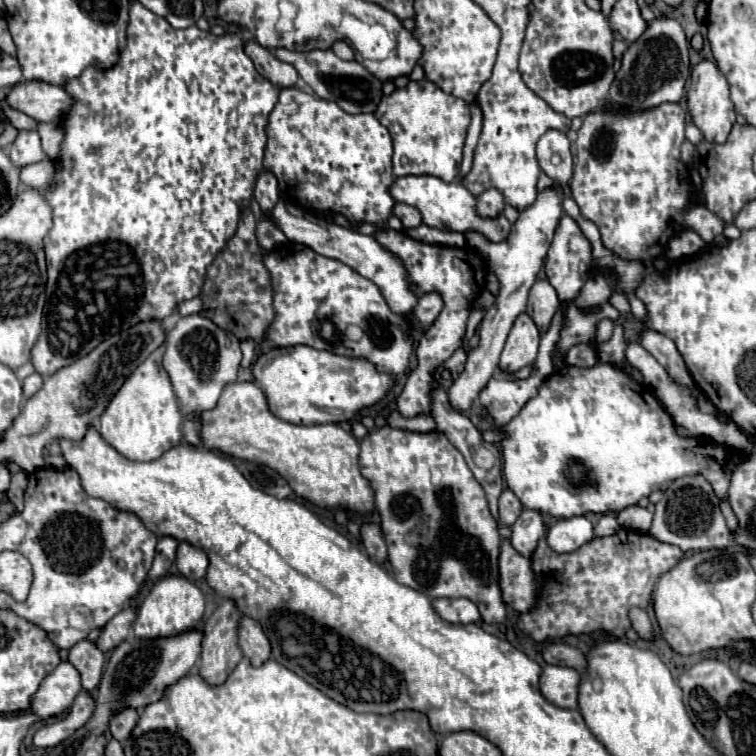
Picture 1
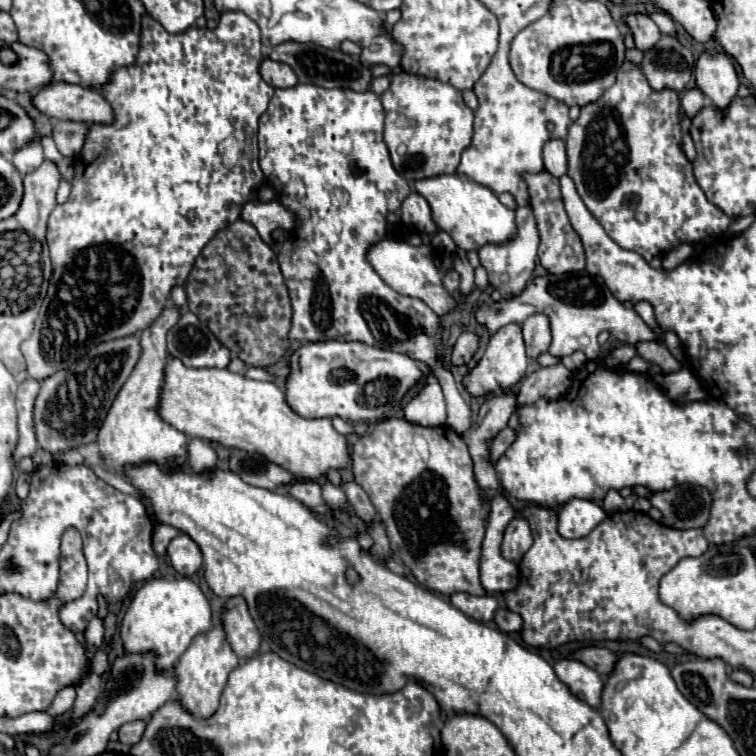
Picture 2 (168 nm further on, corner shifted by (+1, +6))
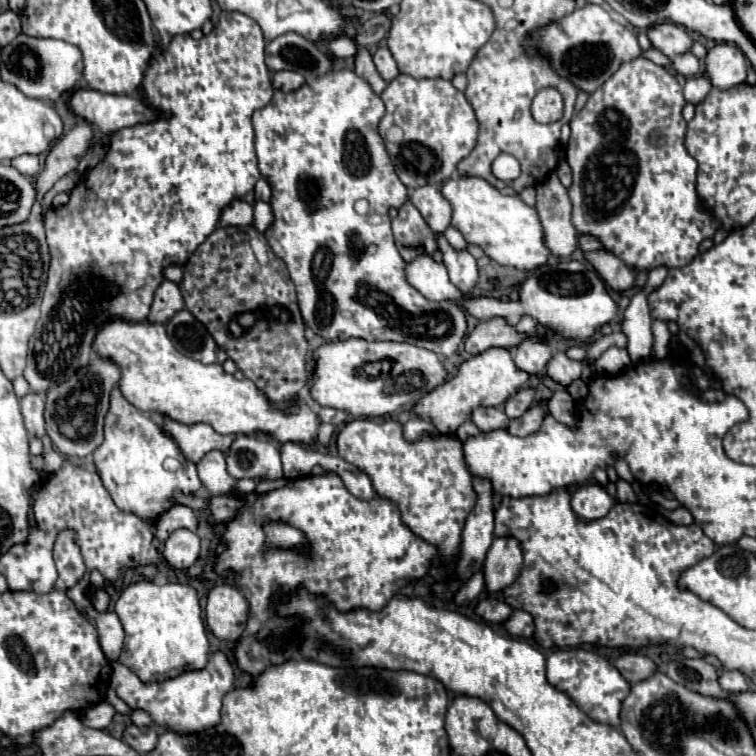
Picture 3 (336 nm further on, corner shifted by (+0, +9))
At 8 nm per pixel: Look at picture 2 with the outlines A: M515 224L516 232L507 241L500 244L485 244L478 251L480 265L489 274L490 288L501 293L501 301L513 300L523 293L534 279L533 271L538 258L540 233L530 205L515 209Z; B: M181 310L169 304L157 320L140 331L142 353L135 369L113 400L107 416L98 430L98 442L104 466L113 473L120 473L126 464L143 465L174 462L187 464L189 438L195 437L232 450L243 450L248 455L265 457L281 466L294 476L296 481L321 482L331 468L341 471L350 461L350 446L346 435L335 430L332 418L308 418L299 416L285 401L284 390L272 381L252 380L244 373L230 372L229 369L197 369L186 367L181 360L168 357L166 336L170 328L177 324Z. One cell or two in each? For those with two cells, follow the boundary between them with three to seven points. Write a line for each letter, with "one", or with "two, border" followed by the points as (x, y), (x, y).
A: one
B: two, border (168, 357), (164, 366), (164, 379), (158, 401), (158, 413), (188, 438)

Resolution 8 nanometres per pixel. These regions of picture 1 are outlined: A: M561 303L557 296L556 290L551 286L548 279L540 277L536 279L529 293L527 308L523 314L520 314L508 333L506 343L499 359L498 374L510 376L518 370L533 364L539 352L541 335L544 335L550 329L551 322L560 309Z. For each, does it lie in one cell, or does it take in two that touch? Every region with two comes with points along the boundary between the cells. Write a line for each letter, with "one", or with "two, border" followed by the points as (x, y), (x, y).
A: two, border (525, 310), (525, 313), (533, 321), (541, 334)

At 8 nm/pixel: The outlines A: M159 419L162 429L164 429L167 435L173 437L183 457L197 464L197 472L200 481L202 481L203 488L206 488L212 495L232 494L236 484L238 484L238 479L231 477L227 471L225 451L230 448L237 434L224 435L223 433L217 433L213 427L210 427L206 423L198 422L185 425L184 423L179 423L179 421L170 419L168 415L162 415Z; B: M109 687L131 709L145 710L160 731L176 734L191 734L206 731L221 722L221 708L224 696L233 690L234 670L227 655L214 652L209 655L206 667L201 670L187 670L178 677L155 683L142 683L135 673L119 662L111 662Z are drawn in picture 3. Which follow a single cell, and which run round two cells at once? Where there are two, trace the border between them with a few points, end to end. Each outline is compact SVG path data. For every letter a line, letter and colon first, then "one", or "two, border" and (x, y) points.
A: two, border (224, 452), (216, 449), (210, 450), (197, 464)
B: one

